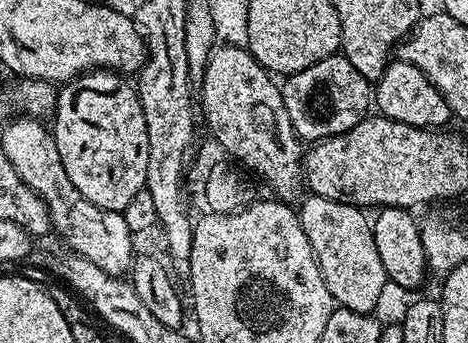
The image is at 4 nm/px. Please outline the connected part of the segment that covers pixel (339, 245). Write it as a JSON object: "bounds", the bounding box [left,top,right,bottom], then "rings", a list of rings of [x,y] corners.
{"bounds":[297,194,389,314],"rings":[[[316,194],[305,198],[297,206],[299,223],[319,261],[325,288],[329,288],[342,309],[371,314],[383,298],[383,289],[389,286],[385,264],[381,264],[381,255],[377,253],[377,240],[373,240],[372,219],[366,218],[363,215],[366,213],[358,206]]]}

